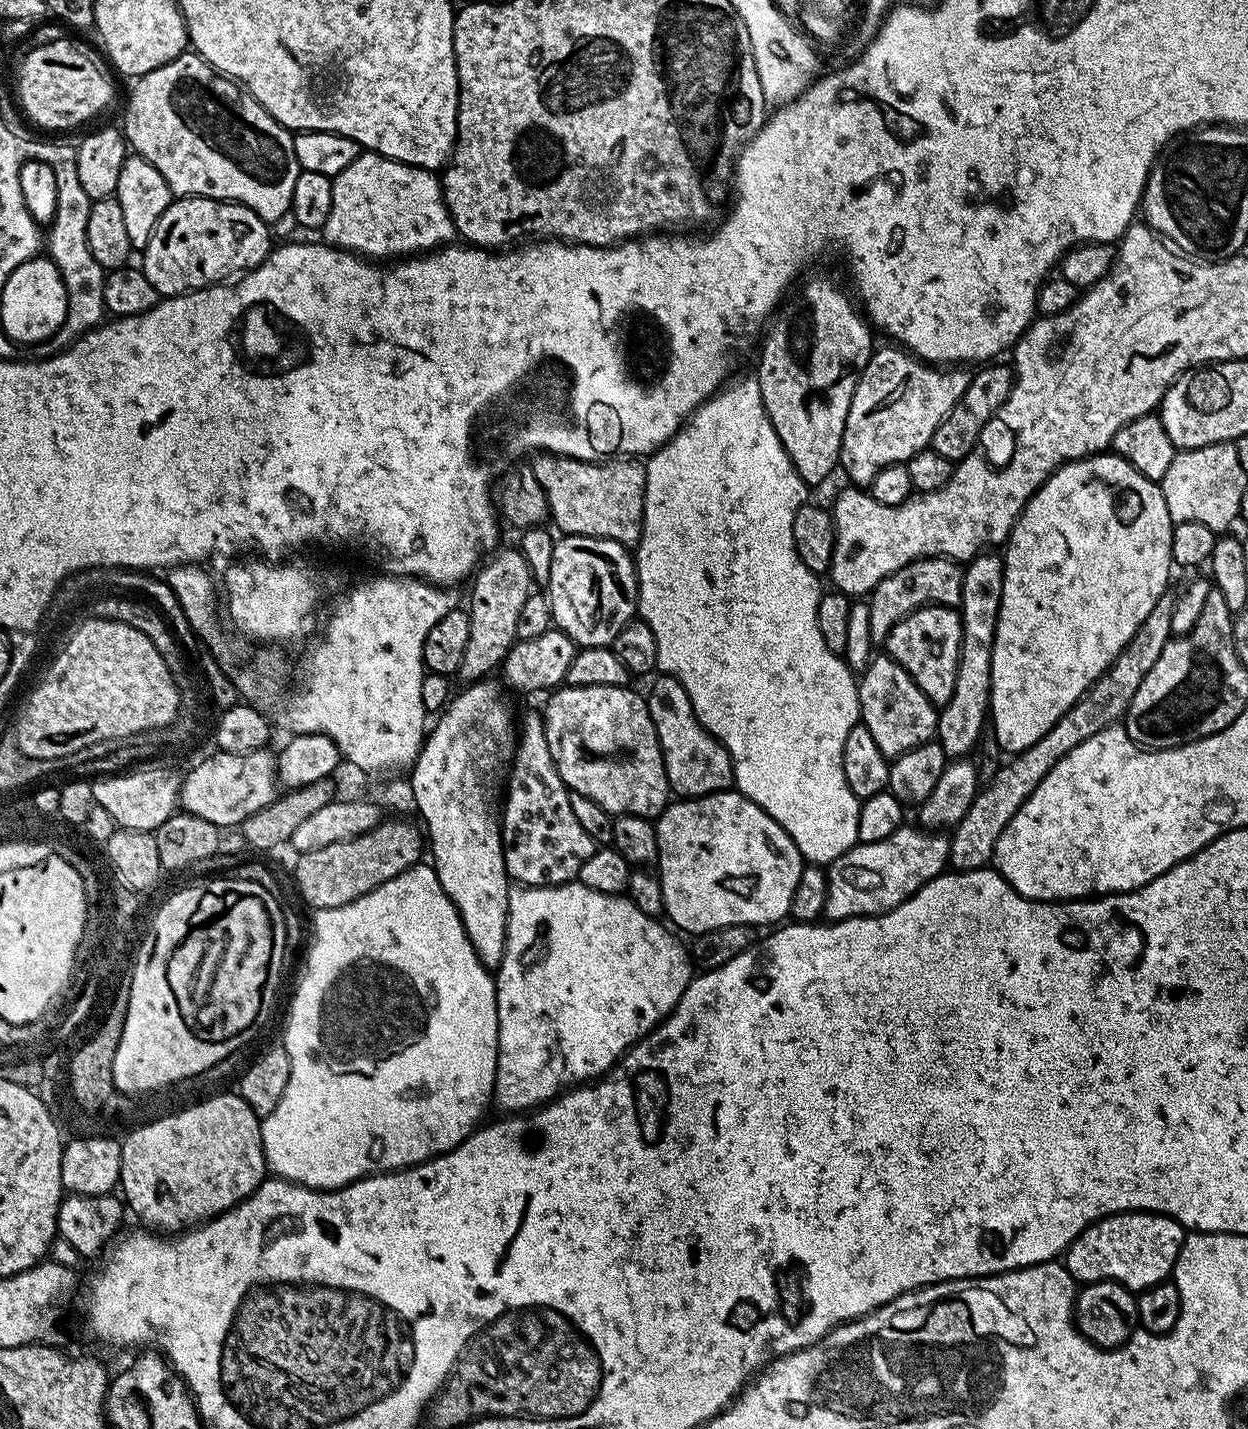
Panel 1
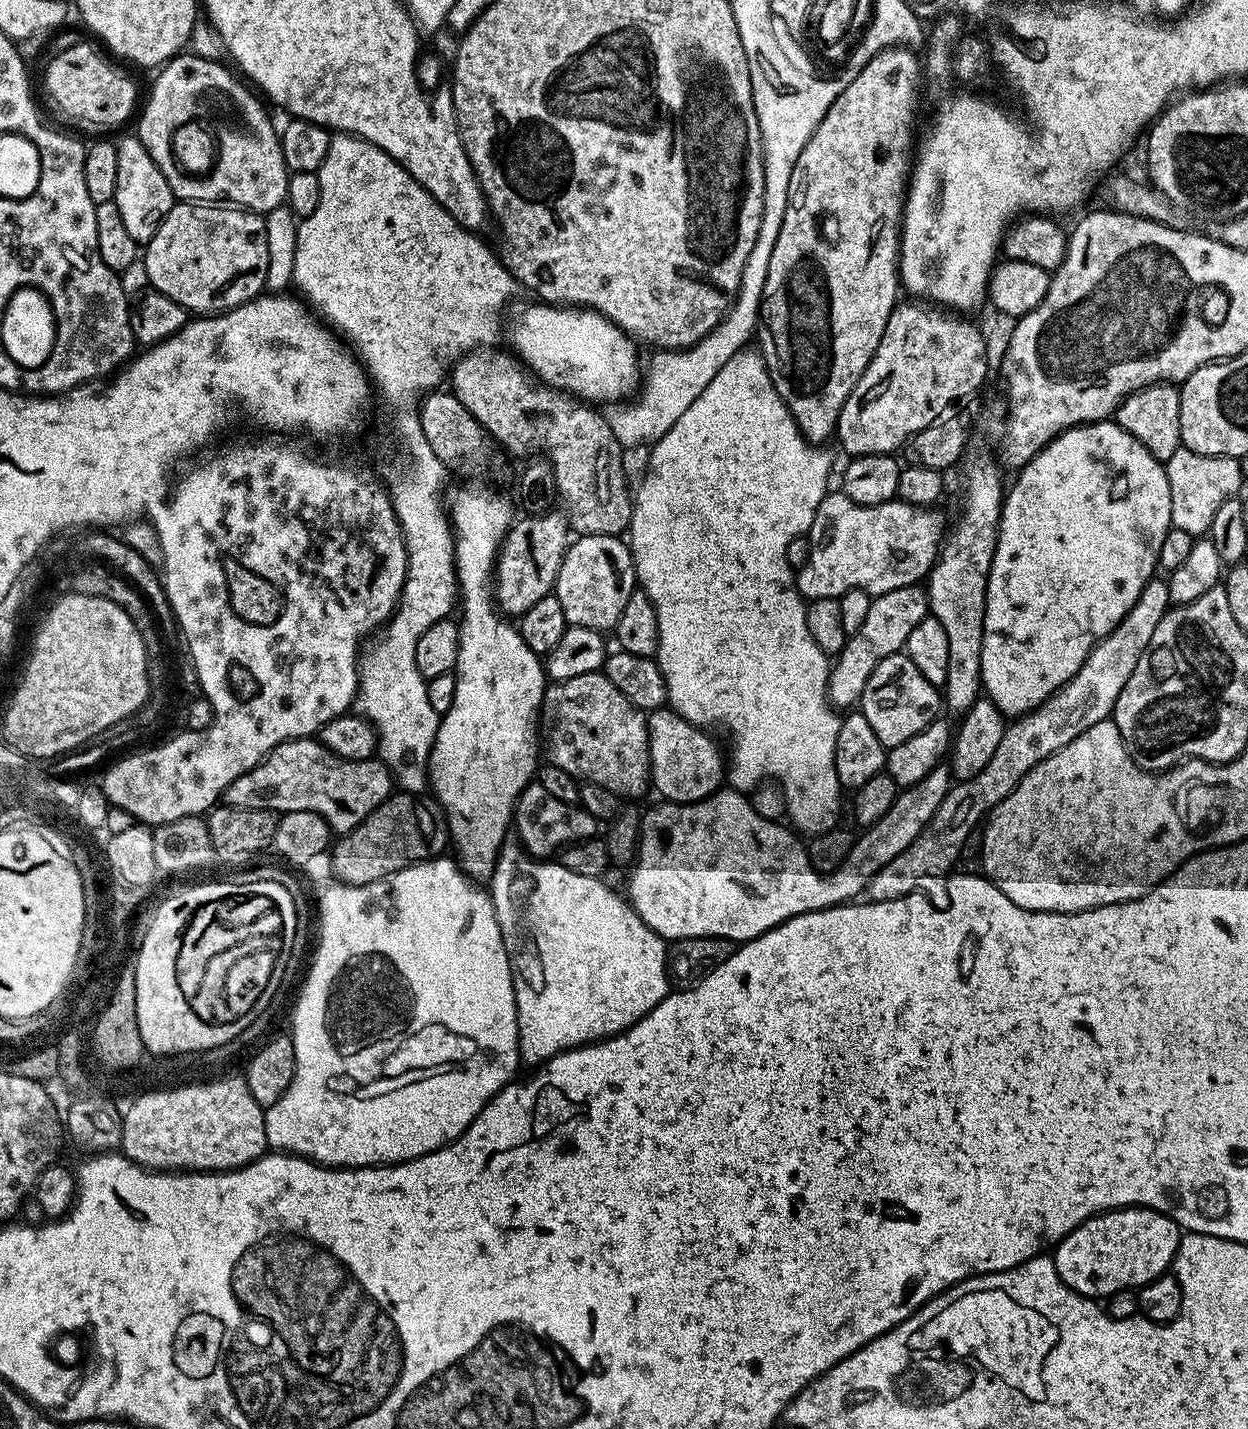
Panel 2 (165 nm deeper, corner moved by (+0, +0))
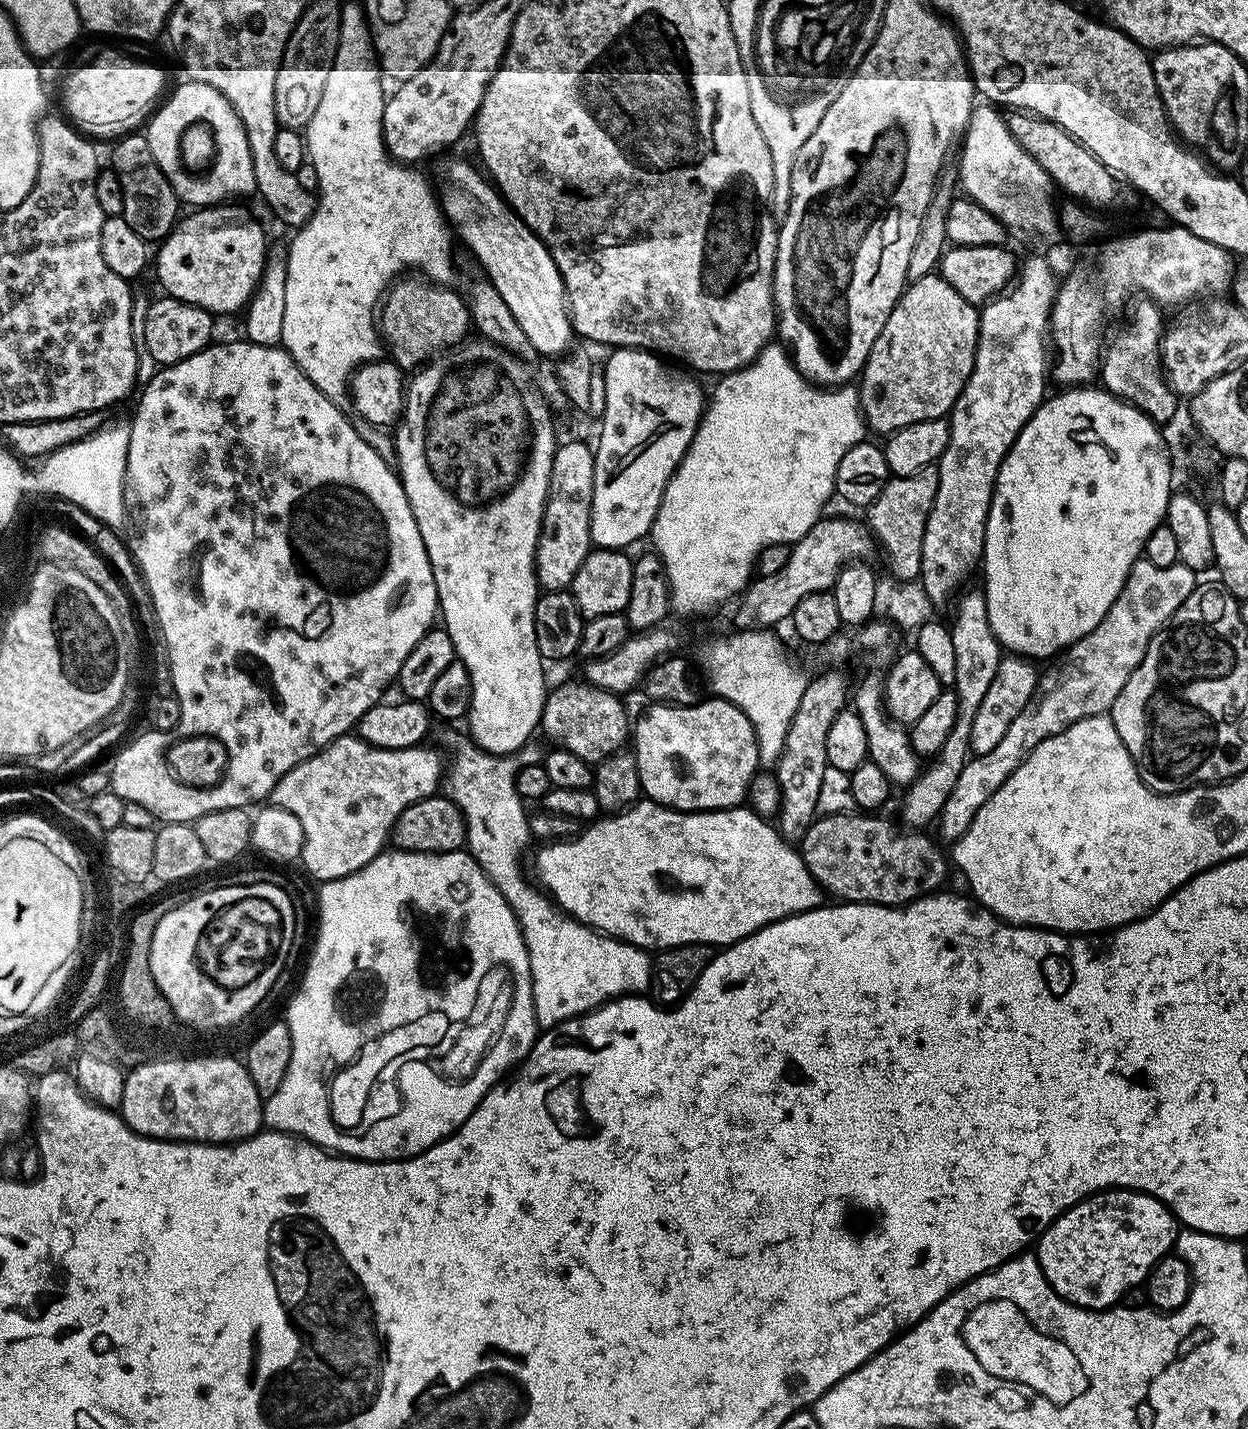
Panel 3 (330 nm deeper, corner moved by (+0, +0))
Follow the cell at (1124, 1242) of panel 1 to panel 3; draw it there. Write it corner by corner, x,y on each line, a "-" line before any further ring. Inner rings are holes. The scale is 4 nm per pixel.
1114,1188
1089,1196
1063,1212
1045,1232
1040,1233
1034,1255
1049,1286
1063,1300
1080,1308
1103,1310
1113,1307
1119,1301
1116,1299
1135,1284
1143,1285
1147,1281
1148,1271
1173,1251
1177,1231
1176,1217
1161,1200
1145,1192
1134,1192
1131,1188

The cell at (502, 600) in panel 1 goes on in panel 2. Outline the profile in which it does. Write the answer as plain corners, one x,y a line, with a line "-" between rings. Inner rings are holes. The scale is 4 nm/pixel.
551,510
541,516
525,515
521,519
513,523
501,540
494,569
496,606
508,618
523,616
538,598
546,598
555,589
558,570
570,543
568,517
563,511

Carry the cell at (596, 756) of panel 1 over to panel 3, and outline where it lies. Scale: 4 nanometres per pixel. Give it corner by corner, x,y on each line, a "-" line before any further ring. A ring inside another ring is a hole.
587,682
560,684
544,698
544,713
540,728
557,748
578,754
590,765
597,765
610,754
621,751
630,740
630,720
619,695
607,692

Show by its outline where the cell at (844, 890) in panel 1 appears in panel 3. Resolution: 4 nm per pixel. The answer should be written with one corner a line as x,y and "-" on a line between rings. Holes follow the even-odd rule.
1143,558
1137,560
1120,597
1114,606
1110,606
1107,618
1067,649
1063,657
1065,660
1049,674
1045,684
1043,681
1038,695
1025,706
1022,714
1018,714
1018,718
1014,718
1014,722
1010,722
1010,730
1006,730
1002,742
998,742
990,754
972,756
964,765
938,820
940,832
948,842
954,842
966,834
974,814
978,814
978,810
982,810
986,801
1000,789
1002,782
1014,774
1016,767
1032,753
1034,746
1056,736
1082,718
1102,716
1111,709
1114,698
1122,694
1122,686
1126,686
1130,674
1134,674
1142,662
1152,635
1167,624
1178,606
1190,598
1197,586
1197,573
1184,564
1177,562
1163,568

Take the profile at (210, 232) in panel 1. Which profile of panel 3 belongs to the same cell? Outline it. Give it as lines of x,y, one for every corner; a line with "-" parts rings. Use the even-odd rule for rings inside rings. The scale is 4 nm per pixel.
204,206
192,210
159,241
154,268
163,291
213,314
236,312
248,304
264,271
264,228
244,208

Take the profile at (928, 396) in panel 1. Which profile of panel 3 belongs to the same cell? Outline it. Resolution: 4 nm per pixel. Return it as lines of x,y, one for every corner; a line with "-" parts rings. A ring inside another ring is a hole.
933,274
926,278
918,278
917,280
911,281
905,287
904,292
900,296
900,301
894,306
894,310
890,310
890,318
886,318
886,326
882,326
882,334
878,334
878,338
868,355
868,361
864,364
864,371
858,380
860,410
864,414
865,425
871,431
873,428
876,432
891,434
897,432
899,428
910,426
914,422
926,422
930,418
938,418
939,416
947,417
951,413
953,406
956,405
957,398
962,394
962,390
974,370
979,325
980,313
977,305
966,302
966,298
962,298
962,294
958,294
958,290
954,290
954,286
950,286
950,282
946,282
939,274

